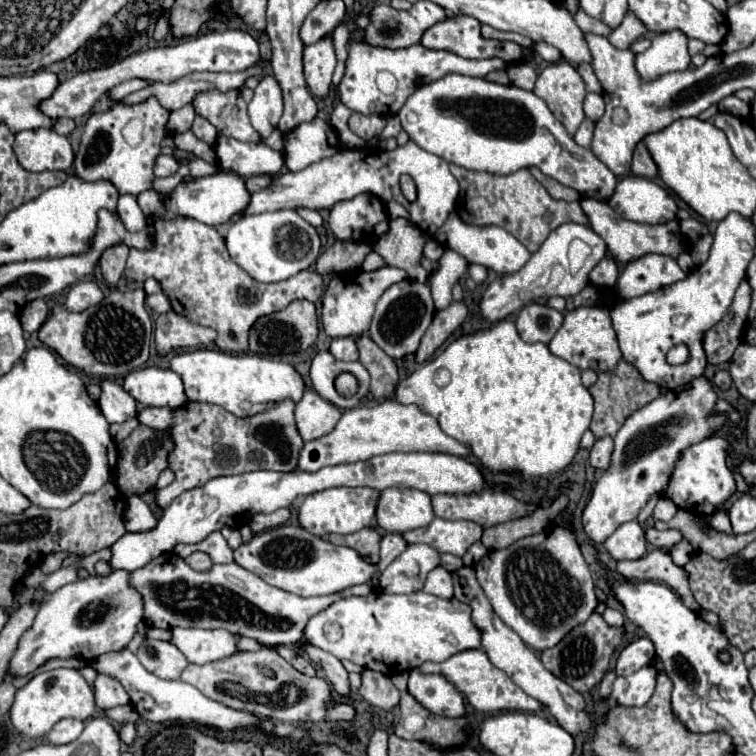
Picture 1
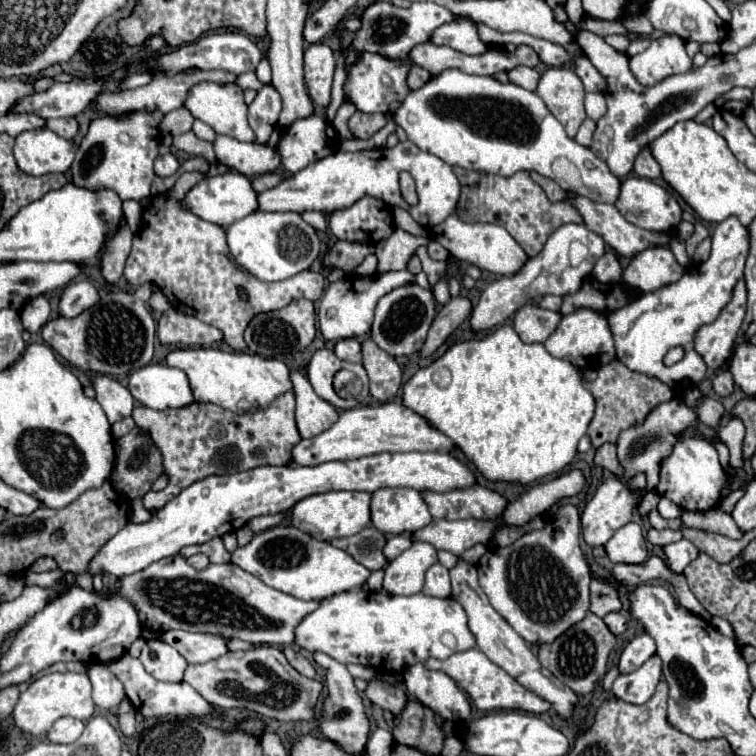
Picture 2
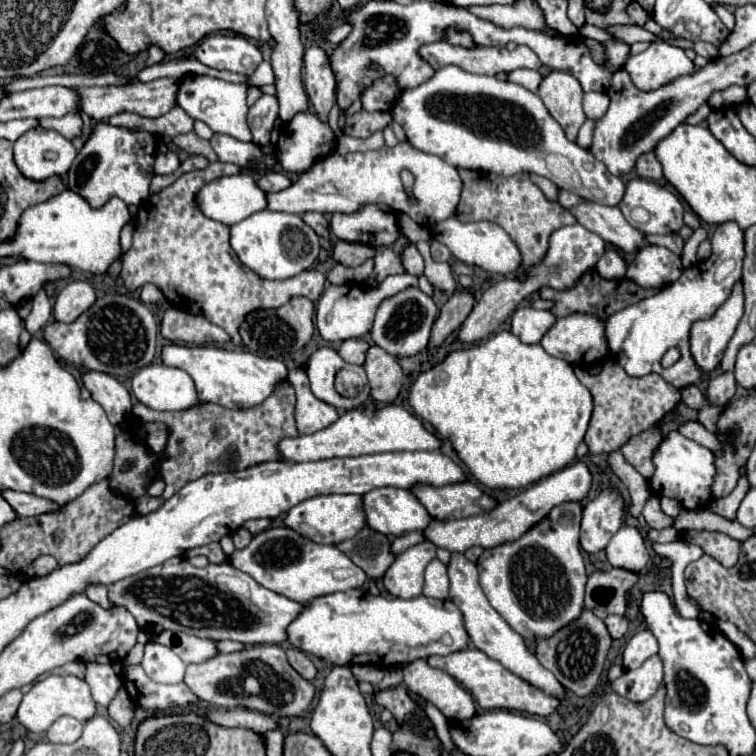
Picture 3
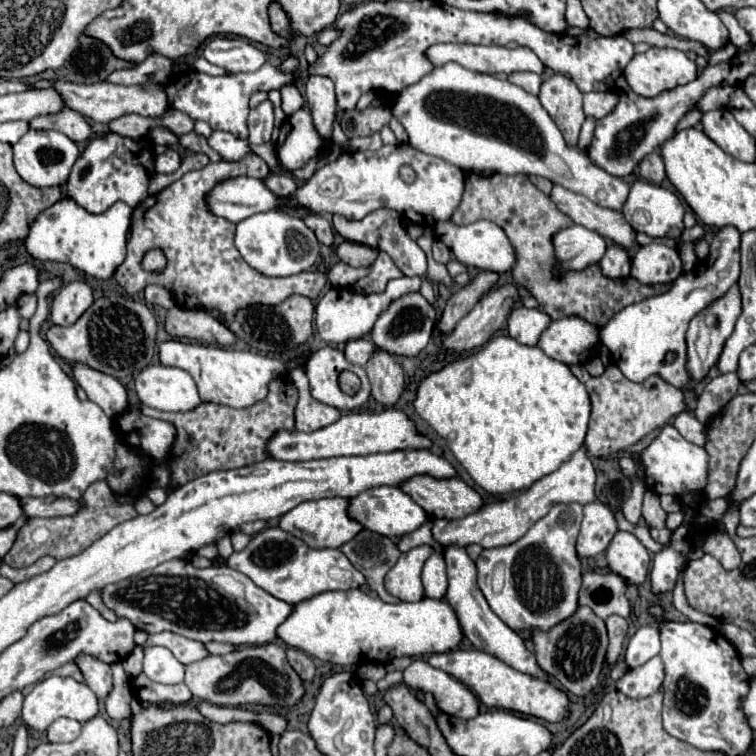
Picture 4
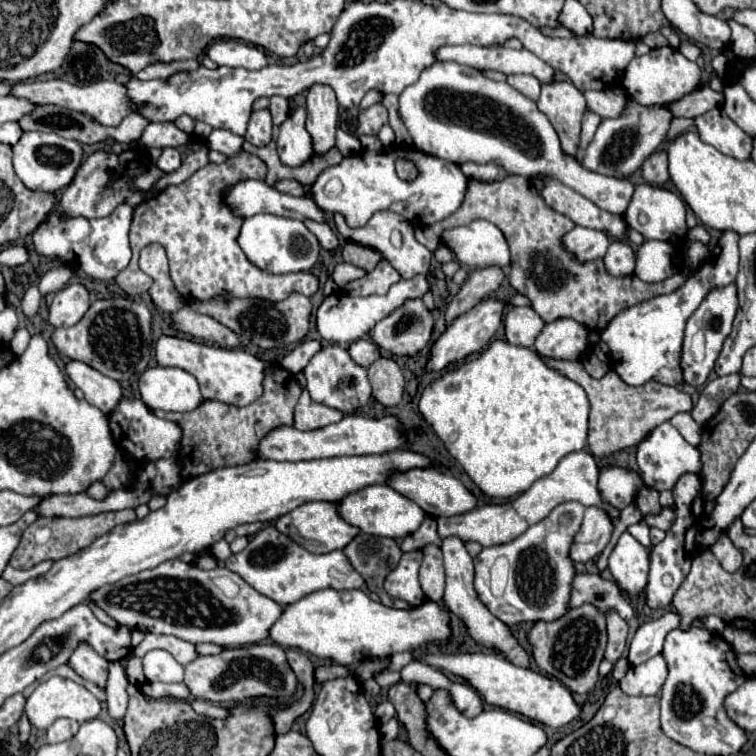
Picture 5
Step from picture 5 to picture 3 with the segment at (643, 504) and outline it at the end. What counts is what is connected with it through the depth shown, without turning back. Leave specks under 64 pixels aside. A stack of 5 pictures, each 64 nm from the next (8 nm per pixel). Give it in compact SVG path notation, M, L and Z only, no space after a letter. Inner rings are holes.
M654 494L648 498L642 516L644 516L644 520L648 522L648 526L650 526L650 528L656 528L656 530L670 528L670 526L674 524L674 520L668 518L668 516L660 510L660 500L658 500L658 496L654 496Z

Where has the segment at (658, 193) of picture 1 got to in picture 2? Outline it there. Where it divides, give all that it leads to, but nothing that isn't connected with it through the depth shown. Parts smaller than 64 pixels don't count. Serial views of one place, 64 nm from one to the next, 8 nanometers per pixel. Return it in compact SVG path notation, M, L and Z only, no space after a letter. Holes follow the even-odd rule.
M630 176L622 180L620 196L614 206L628 222L646 230L670 232L682 220L676 198L648 178Z

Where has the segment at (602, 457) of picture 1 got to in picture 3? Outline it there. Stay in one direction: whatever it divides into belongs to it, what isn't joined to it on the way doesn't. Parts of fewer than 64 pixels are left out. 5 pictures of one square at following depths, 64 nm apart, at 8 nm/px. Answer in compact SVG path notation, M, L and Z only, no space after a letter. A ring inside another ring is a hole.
M618 450L608 454L608 466L624 482L624 486L630 490L630 514L638 516L644 508L644 502L652 494L648 480L642 474L638 474L632 466L628 466L628 462L624 462L624 458Z

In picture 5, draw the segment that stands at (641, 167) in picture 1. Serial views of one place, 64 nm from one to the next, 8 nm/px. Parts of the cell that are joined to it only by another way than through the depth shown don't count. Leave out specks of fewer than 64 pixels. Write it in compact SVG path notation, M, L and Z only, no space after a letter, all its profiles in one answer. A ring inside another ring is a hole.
M664 150L654 152L644 164L642 164L642 176L648 184L664 184L668 180L668 158Z

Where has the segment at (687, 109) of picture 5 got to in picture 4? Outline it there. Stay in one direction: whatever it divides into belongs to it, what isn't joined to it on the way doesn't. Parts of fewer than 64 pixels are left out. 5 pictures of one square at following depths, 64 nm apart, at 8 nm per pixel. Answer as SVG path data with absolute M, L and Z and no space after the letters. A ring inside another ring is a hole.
M726 86L726 88L712 88L708 90L708 94L704 94L704 98L698 102L696 108L700 108L702 112L708 112L708 110L716 110L716 108L724 108L730 100L730 96L734 94L736 88L732 86Z

